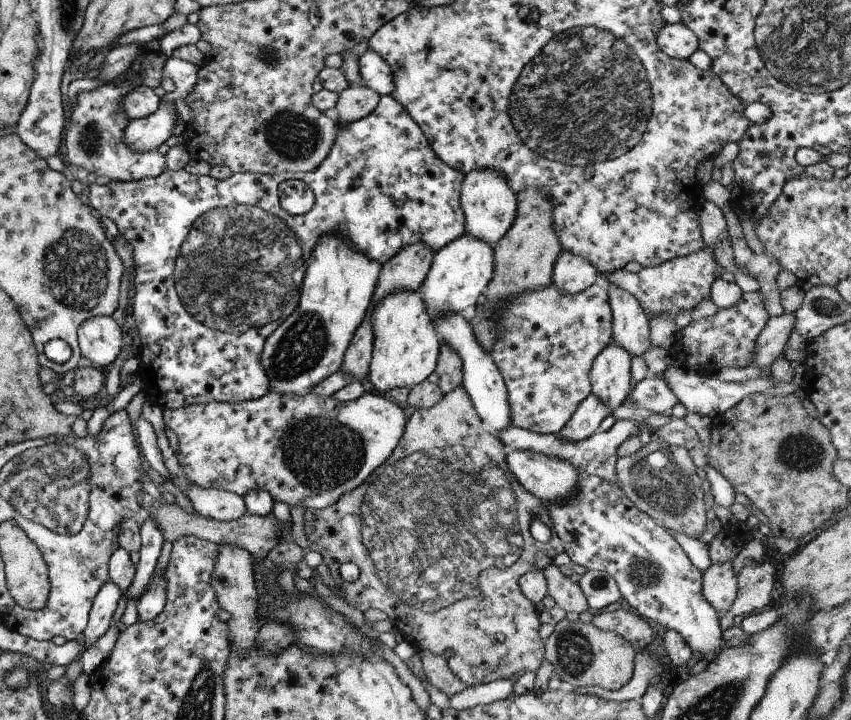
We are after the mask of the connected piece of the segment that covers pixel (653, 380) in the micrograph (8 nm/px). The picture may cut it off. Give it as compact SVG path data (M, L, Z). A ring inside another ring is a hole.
M647 376L633 383L624 405L631 408L645 408L657 415L664 415L677 403L669 387L661 377Z

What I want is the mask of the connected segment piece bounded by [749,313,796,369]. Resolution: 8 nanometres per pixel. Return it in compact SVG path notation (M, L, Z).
M783 313L778 317L769 317L761 332L757 335L754 349L754 357L750 366L758 366L765 369L780 356L783 346L794 331L796 318L793 313Z

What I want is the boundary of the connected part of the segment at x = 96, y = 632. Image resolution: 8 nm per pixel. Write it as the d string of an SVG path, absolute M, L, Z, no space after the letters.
M107 580L101 585L93 597L87 624L79 636L84 642L82 652L92 646L117 618L122 606L121 598L122 592L114 582Z

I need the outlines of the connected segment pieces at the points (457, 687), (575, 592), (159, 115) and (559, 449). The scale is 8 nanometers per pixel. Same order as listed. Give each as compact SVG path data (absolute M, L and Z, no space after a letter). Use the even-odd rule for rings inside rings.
M425 650L417 652L417 655L427 680L437 690L450 697L464 689L465 686L446 666L446 660L443 657L432 655Z
M553 564L547 565L541 571L546 582L546 593L563 612L579 614L588 608L578 583L571 582Z
M173 102L162 104L153 114L129 121L124 128L122 139L134 153L144 153L156 148L171 138L173 119L175 118Z
M628 419L616 420L609 429L596 434L591 433L591 436L578 441L568 441L563 435L558 435L557 433L536 433L509 424L498 432L498 439L505 446L505 449L509 451L531 451L555 457L572 464L579 472L591 473L605 480L615 481L618 484L614 467L617 460L617 447L629 437L638 435L641 424L646 425L644 421L638 423Z

